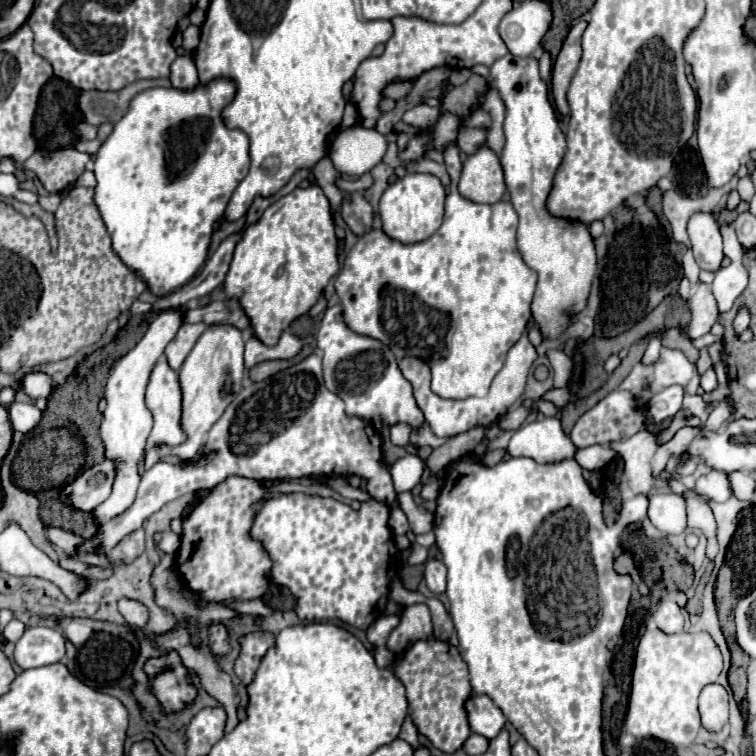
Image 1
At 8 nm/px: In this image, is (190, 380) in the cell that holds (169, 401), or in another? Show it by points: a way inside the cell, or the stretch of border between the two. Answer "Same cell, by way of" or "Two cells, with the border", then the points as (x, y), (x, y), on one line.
Two cells, with the border (152, 446), (162, 444), (174, 448), (185, 443), (185, 431), (184, 428), (181, 428), (181, 402), (183, 395), (178, 372)

